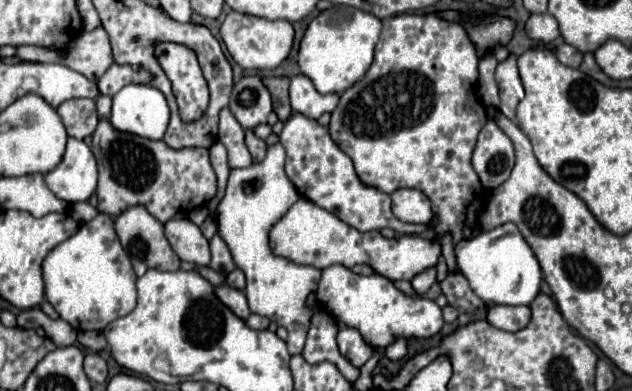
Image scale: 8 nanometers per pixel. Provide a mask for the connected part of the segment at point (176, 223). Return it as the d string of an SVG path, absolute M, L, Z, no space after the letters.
M172 218L164 224L164 236L180 260L208 266L208 240L202 236L200 228L194 222L190 222L188 218Z

